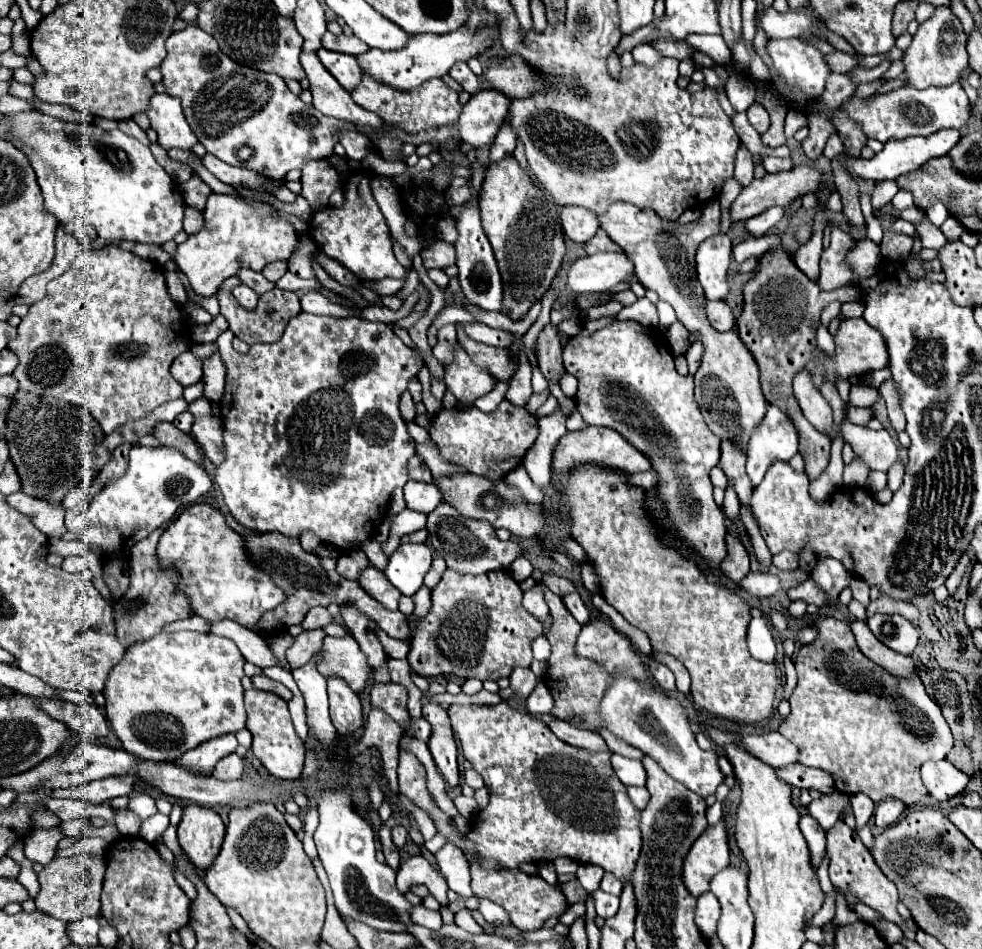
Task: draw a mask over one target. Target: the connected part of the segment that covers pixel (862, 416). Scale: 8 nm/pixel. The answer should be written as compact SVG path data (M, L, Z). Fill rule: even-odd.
M849 406L847 418L851 423L865 426L873 418L872 409Z

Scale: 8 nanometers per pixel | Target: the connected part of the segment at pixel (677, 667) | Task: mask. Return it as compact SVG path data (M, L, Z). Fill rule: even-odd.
M654 653L652 659L658 661L658 663L666 663L670 667L670 671L676 675L676 689L680 693L684 693L684 695L690 693L690 677L688 677L688 671L674 657L664 655L664 653Z

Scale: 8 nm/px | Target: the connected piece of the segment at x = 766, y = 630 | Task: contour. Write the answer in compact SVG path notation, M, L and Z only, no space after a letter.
M758 617L758 619L752 619L750 621L750 627L748 627L748 649L750 653L760 659L760 661L774 661L774 655L776 655L776 643L774 643L774 637L772 637L772 631L766 623L764 617Z

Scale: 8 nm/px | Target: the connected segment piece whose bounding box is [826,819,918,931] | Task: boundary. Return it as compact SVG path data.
M842 819L826 831L828 835L828 853L830 853L830 881L832 885L844 895L846 903L848 903L848 909L854 909L856 903L864 903L876 911L880 911L888 921L900 925L900 927L908 927L912 931L916 931L916 923L914 921L904 921L898 911L896 911L896 905L898 905L898 891L896 891L896 885L890 883L884 873L880 871L880 867L876 865L872 853L862 845L858 833L854 829L850 829L846 823L842 823Z

